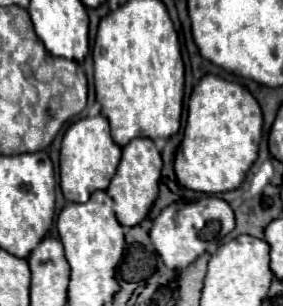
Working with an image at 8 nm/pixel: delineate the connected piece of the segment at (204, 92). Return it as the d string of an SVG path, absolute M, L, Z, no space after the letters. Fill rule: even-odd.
M207 74L193 88L187 110L189 110L189 116L187 116L187 126L183 132L183 142L178 147L179 152L176 151L177 156L174 160L174 171L179 184L183 188L203 192L203 194L221 194L221 192L239 188L241 182L245 180L247 170L257 160L257 150L259 150L259 142L263 134L263 114L257 100L241 84L227 82L219 76Z

